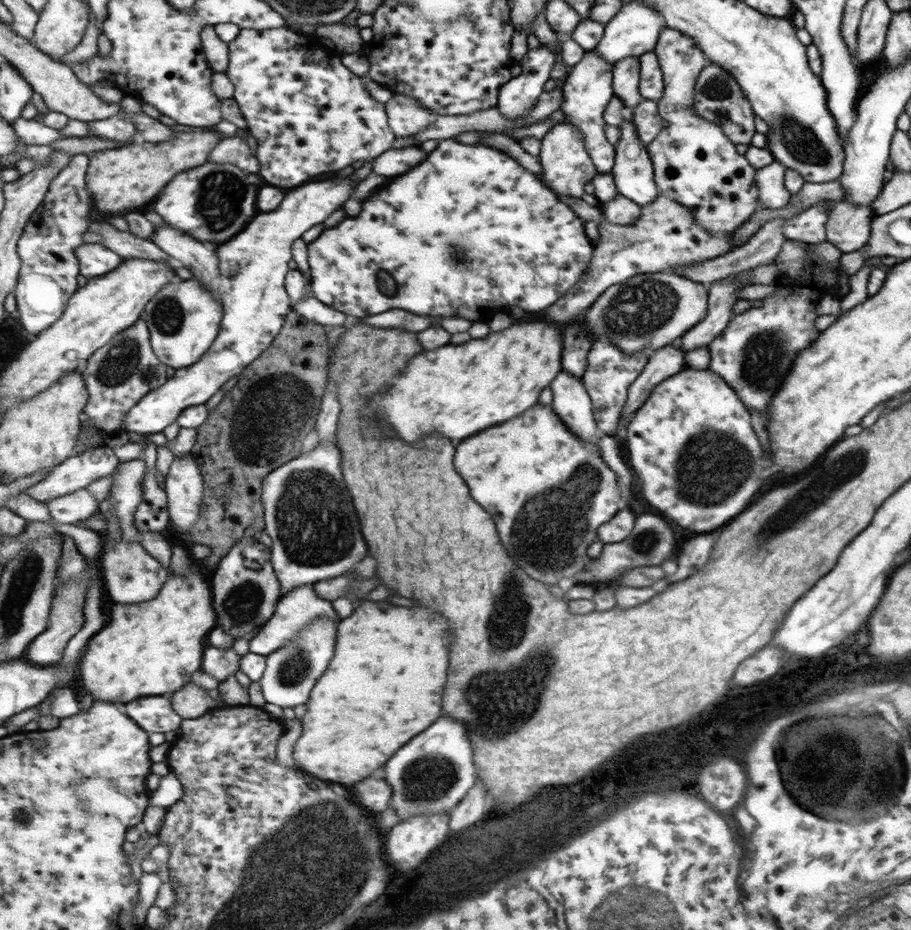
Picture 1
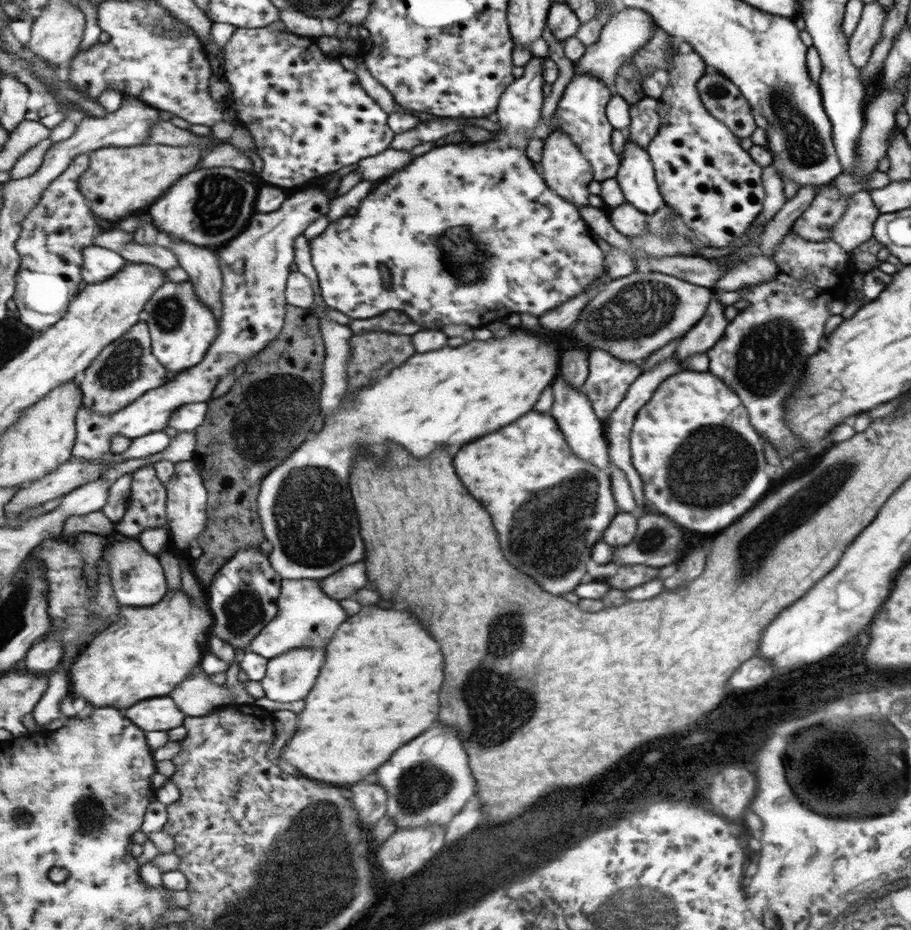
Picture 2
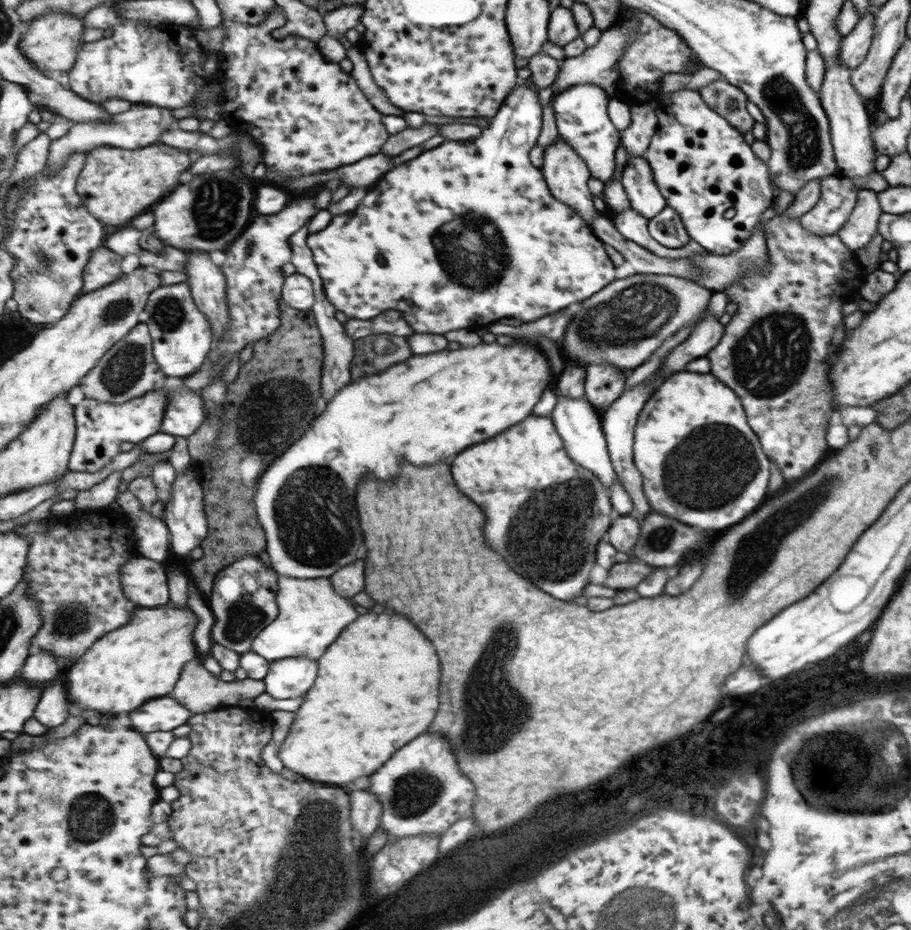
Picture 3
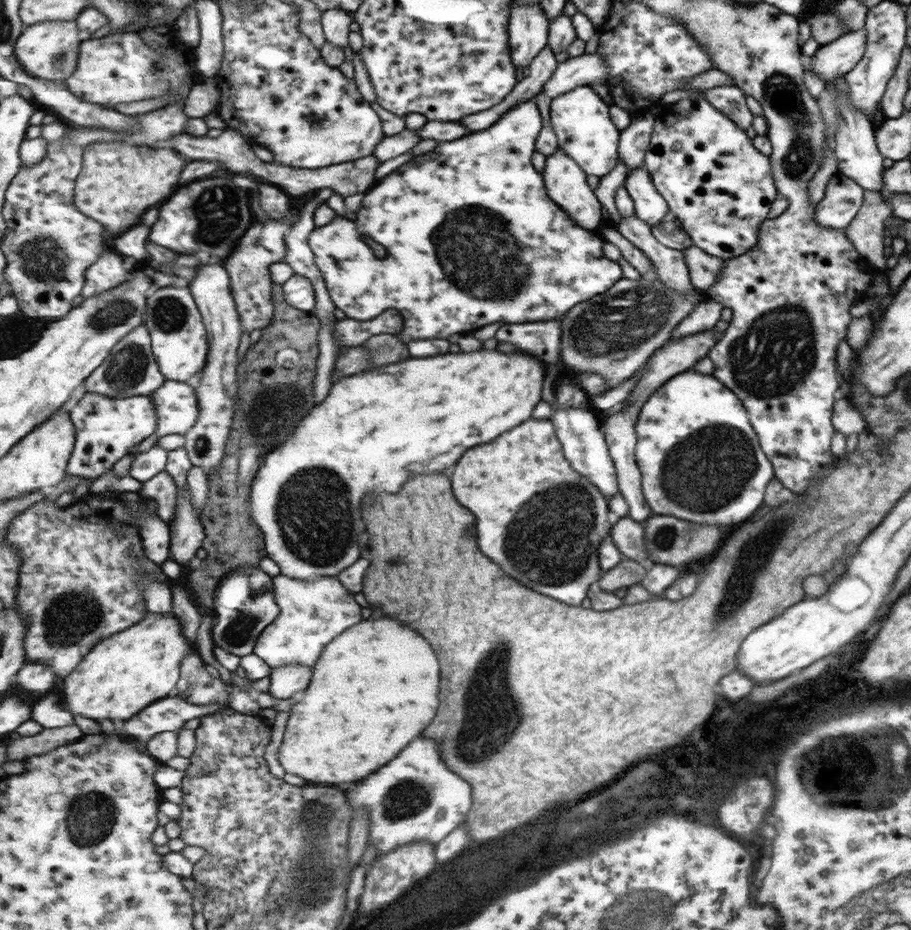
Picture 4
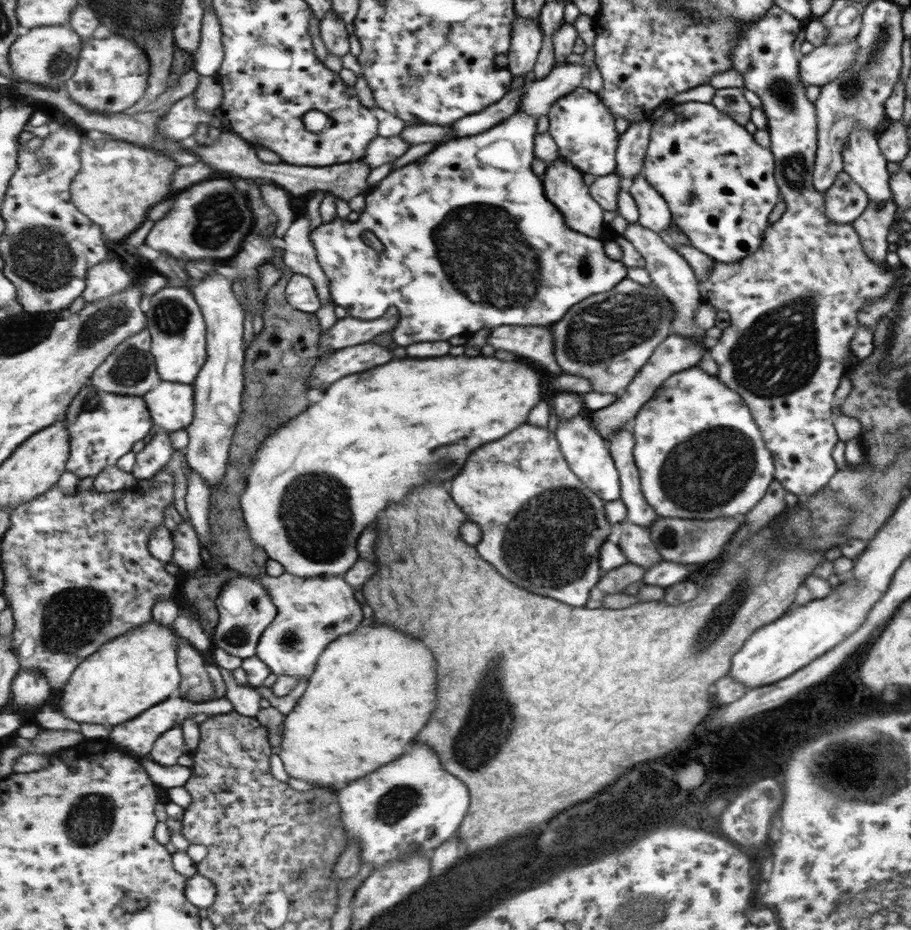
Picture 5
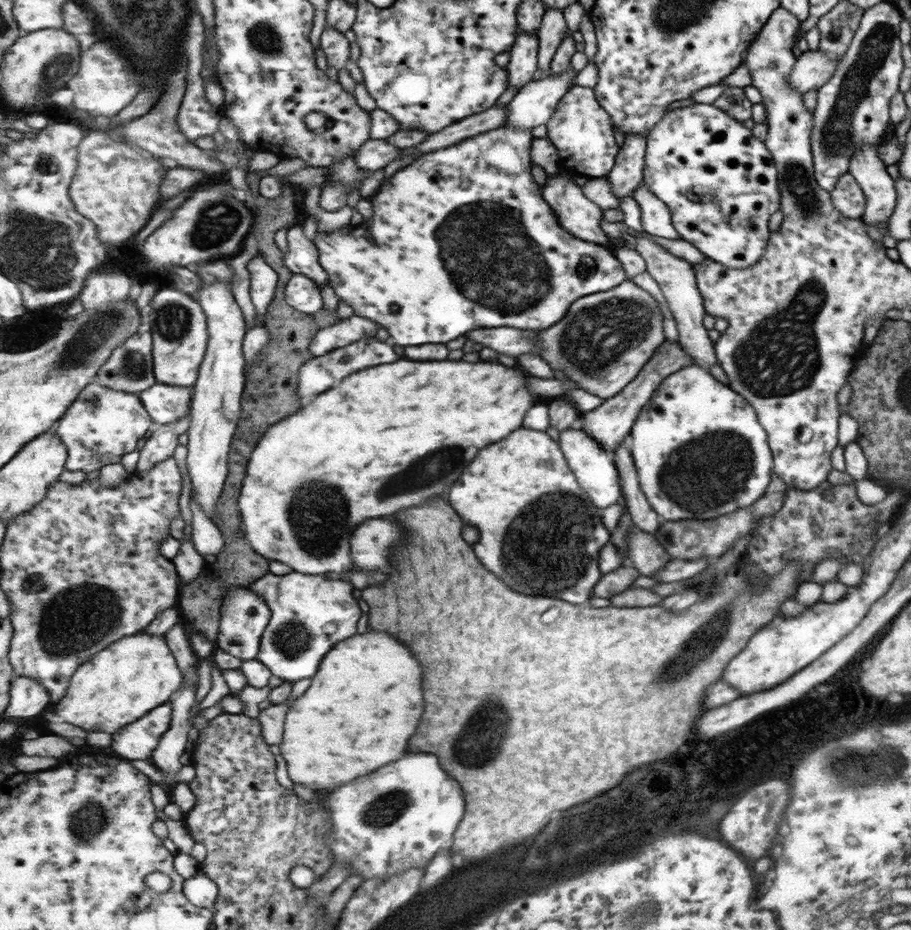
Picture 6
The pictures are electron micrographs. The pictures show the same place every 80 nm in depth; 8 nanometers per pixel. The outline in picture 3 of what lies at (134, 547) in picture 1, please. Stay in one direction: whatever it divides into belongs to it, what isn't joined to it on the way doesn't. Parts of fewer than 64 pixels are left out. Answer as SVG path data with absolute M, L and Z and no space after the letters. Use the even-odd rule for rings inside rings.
M135 555L120 568L124 593L139 607L157 608L170 604L166 566L162 562Z

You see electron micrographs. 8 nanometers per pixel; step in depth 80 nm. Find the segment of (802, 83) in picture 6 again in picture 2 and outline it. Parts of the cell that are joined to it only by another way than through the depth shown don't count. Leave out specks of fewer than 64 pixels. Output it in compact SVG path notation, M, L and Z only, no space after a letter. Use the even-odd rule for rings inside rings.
M877 1L862 6L860 20L852 35L848 36L848 52L853 65L861 68L871 56L871 51L881 36L881 25L885 19L886 8Z

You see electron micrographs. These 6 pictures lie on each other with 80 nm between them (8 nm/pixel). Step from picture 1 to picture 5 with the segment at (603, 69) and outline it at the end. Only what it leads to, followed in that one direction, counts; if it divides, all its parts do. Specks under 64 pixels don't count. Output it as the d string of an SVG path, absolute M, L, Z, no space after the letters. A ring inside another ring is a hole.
M579 86L554 102L550 108L547 132L556 140L562 157L585 174L605 176L615 170L619 136L614 129L614 117L597 94Z

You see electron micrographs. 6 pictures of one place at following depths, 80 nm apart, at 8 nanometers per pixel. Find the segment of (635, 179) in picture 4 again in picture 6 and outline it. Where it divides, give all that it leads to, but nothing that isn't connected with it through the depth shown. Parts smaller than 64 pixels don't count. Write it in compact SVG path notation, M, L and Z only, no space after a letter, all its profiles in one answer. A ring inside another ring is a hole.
M645 184L637 186L630 197L639 207L641 228L645 233L661 238L679 238L672 224L671 210Z

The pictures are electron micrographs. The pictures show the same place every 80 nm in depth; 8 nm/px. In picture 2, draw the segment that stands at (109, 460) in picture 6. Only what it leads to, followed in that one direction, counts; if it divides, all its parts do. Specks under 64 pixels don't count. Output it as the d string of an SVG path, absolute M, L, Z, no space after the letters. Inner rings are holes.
M307 188L307 190L299 192L299 194L288 196L279 210L269 212L269 214L257 214L257 216L253 216L251 228L246 228L245 232L237 235L235 239L231 239L225 248L218 252L220 256L220 267L224 274L224 287L222 290L224 311L221 320L219 320L220 328L216 342L208 350L204 362L197 364L195 368L191 368L187 372L181 372L171 382L150 391L141 397L139 401L119 412L101 414L94 408L87 407L83 404L77 413L77 439L73 451L74 456L78 459L84 458L88 461L100 461L104 459L107 453L111 453L109 451L111 450L110 440L117 434L129 438L132 441L135 438L153 434L153 432L164 431L168 427L169 421L172 420L174 412L180 410L185 404L199 403L202 401L210 402L211 396L213 396L212 392L215 390L215 386L219 384L221 378L225 378L225 376L233 373L241 362L251 361L254 356L260 354L269 343L275 340L280 335L280 332L284 330L284 324L286 323L287 308L289 305L286 288L288 287L289 275L292 274L291 264L296 262L296 240L318 218L329 214L333 200L335 200L335 197L329 198L329 194L325 190L321 190L321 188Z

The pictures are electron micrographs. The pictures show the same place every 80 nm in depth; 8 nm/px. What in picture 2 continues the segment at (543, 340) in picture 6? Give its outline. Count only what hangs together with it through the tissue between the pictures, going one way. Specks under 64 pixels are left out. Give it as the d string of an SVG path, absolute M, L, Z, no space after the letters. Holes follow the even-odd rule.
M635 270L631 275L609 282L592 295L585 310L581 311L581 318L578 318L581 322L573 324L571 338L575 340L574 345L581 345L587 351L605 349L621 362L639 362L665 346L669 340L682 337L691 326L695 326L703 318L712 293L711 288L691 284L667 273Z

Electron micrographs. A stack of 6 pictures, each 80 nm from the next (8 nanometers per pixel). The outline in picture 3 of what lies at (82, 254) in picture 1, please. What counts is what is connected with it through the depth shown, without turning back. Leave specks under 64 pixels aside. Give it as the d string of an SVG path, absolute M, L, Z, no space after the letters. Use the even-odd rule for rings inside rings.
M99 247L91 252L89 264L83 272L83 294L115 283L123 276L123 256L109 247Z

